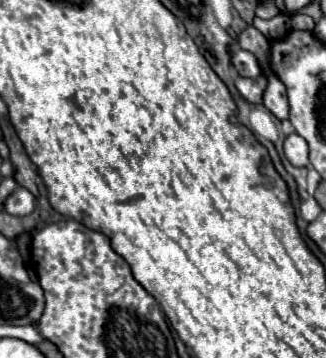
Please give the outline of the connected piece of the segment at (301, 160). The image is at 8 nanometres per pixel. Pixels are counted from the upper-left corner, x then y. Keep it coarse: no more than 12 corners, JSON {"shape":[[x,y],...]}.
{"shape":[[297,133],[285,139],[285,157],[295,167],[309,167],[307,141]]}

